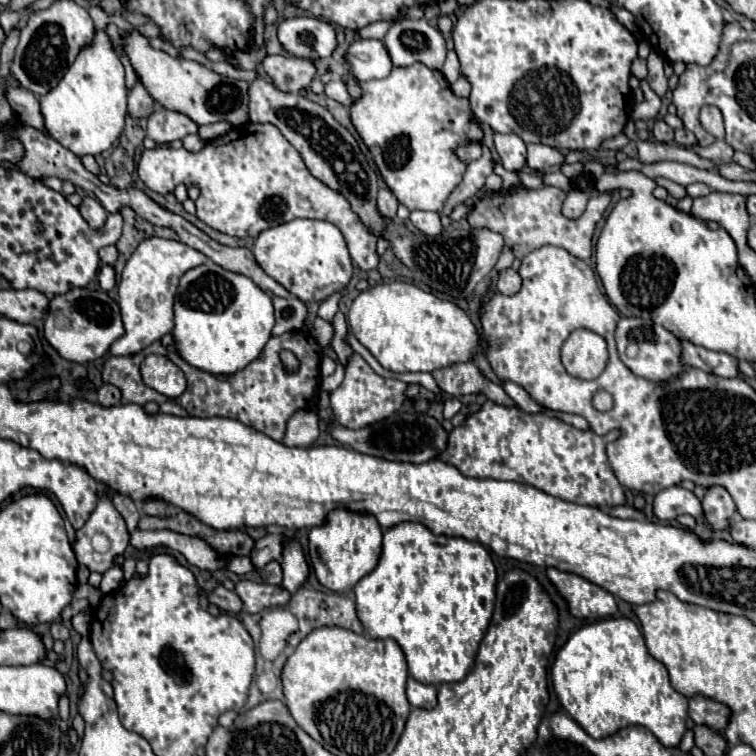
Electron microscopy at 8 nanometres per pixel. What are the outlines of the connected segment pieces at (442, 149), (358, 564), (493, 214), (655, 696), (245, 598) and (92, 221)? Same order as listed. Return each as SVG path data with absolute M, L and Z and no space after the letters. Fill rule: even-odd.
M423 64L393 68L387 78L369 80L361 88L363 96L353 104L351 120L373 152L383 180L409 210L439 212L465 174L465 164L453 150L459 144L483 138L469 102L451 92L441 72Z
M333 510L325 526L315 526L309 532L307 558L319 584L337 594L349 594L363 576L377 568L381 554L381 534L383 532L373 516Z
M545 186L541 190L513 190L513 192L493 192L489 198L481 200L467 216L471 226L477 228L491 228L499 232L505 238L505 244L515 250L517 258L527 256L531 250L541 248L541 242L549 242L553 246L565 248L569 254L581 260L589 260L591 256L591 238L595 232L595 224L603 218L603 212L607 210L611 196L607 192L601 192L593 198L589 198L585 212L577 220L567 220L561 214L565 192L555 186Z
M607 618L593 624L583 626L561 646L551 666L551 680L553 690L563 704L563 708L571 714L571 718L595 740L613 736L615 732L627 726L645 726L655 734L655 738L667 746L679 746L685 734L685 720L687 720L687 698L679 694L671 682L667 668L657 662L645 646L643 634L639 632L637 624L629 618Z
M251 580L237 582L233 592L241 598L243 612L249 612L249 614L261 612L263 608L271 608L271 606L285 606L289 596L289 592L283 586L259 584Z
M83 198L81 206L79 206L79 214L85 218L85 222L91 226L91 228L101 228L105 218L107 218L107 212L105 208L95 200L95 198Z

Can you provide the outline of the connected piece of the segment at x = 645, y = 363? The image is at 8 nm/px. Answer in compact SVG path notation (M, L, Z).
M621 318L615 330L615 342L619 350L619 358L623 364L635 374L649 382L667 382L687 370L685 362L681 360L683 354L683 342L673 332L665 330L659 324L653 324L651 320L643 318Z

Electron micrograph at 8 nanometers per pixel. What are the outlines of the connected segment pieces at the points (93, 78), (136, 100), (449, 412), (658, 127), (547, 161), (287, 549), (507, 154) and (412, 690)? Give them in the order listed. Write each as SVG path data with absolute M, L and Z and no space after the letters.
M103 30L95 34L91 48L83 48L55 92L41 96L41 114L47 132L77 156L101 154L119 138L127 114L125 70Z
M137 82L129 92L129 112L133 116L149 116L153 112L153 100L143 92L143 86Z
M448 398L443 402L443 416L444 419L450 420L455 414L457 414L462 407L462 403L458 398Z
M657 120L655 126L653 126L653 138L659 140L659 142L671 144L673 142L673 128L667 126L663 120Z
M527 144L527 166L533 170L551 170L555 166L561 166L565 162L565 156L551 146L545 144Z
M289 536L289 540L283 546L283 584L289 592L295 592L307 576L309 576L309 564L305 560L305 554L295 538Z
M499 134L493 136L501 164L507 170L522 170L526 167L526 144L517 134Z
M407 678L407 700L417 708L433 708L437 704L437 688L431 684L421 684L415 678Z

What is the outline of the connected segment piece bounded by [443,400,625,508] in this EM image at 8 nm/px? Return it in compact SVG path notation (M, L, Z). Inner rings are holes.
M487 400L477 414L467 416L465 426L451 430L451 444L447 446L447 452L443 452L443 460L457 466L465 476L523 482L567 502L607 508L623 504L625 492L617 476L613 474L611 464L607 462L605 446L605 436L599 436L591 430L583 432L573 428L571 424L565 424L559 418L551 418L547 414L525 414L519 408L503 408Z

